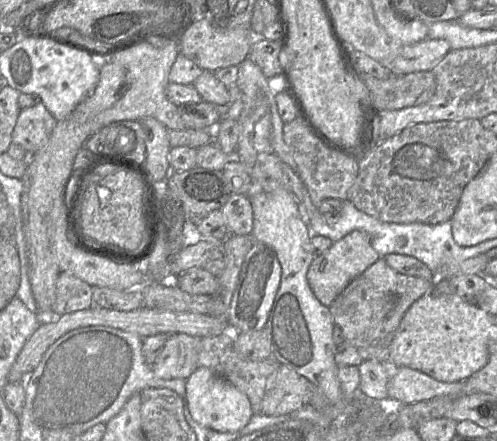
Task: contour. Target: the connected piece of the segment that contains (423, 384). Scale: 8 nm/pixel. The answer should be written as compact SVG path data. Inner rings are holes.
M408 367L392 368L387 385L388 397L411 404L443 395L461 395L463 382L437 381L427 374Z

